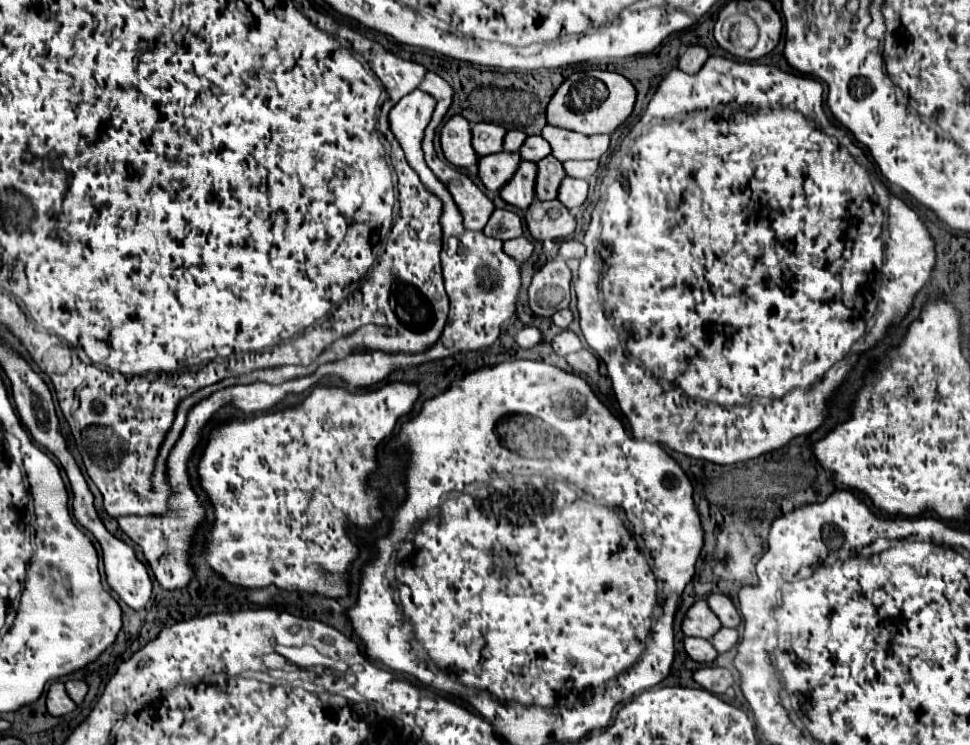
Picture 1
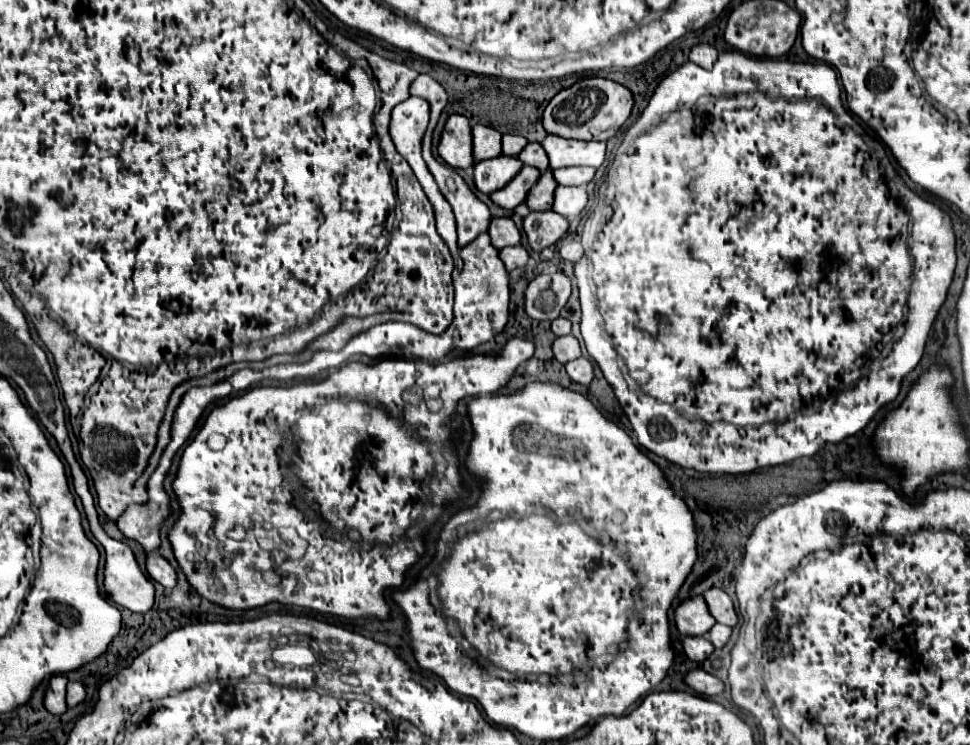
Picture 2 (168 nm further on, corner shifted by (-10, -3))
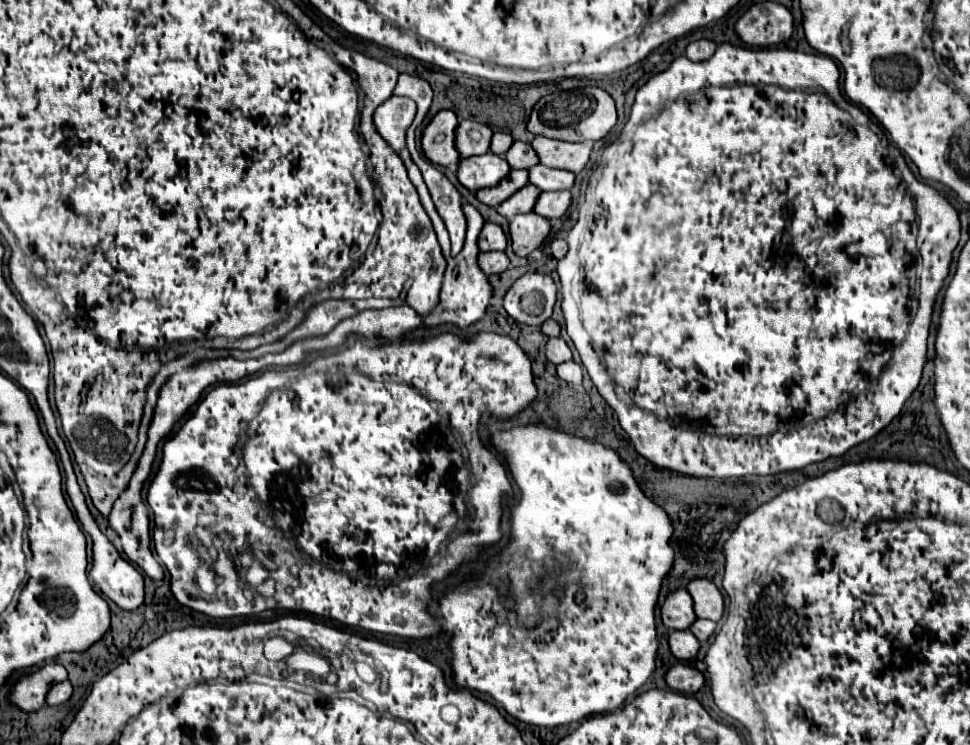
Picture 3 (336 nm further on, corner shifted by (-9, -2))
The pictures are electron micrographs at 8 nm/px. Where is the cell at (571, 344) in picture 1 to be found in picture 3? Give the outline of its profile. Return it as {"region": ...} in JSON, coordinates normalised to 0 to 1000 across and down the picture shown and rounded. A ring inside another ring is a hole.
{"region":[[[566,454],[562,467],[564,467],[564,481],[570,489],[578,489],[582,483],[589,483],[589,478],[591,478],[589,470],[587,470],[587,464],[578,454]]]}

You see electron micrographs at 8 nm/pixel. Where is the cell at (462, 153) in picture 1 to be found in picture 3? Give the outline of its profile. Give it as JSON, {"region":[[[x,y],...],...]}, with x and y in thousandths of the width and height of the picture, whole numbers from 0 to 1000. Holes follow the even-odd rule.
{"region":[[[453,148],[434,180],[434,199],[438,209],[453,223],[463,223],[473,217],[473,204],[469,201],[469,169],[473,166],[469,150]]]}

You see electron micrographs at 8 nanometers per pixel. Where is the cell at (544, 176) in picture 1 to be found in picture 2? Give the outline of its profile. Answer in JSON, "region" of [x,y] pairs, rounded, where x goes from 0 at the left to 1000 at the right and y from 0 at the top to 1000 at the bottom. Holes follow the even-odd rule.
{"region":[[[563,227],[557,235],[557,243],[544,259],[542,275],[548,283],[565,283],[565,281],[569,281],[569,267],[571,267],[573,251],[575,251],[575,246],[569,240],[569,227]]]}

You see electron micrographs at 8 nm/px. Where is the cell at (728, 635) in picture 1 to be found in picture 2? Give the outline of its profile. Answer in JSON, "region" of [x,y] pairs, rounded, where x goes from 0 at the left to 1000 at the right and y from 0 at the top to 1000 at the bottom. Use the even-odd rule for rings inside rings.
{"region":[[[738,836],[738,839],[732,844],[732,860],[736,863],[738,871],[744,871],[744,868],[753,860],[753,852],[755,852],[755,842],[751,842],[751,839]]]}

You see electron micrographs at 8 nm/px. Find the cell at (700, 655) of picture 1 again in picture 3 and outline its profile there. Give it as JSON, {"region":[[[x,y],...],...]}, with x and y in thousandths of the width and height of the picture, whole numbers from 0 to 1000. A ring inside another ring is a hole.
{"region":[[[694,846],[688,862],[690,862],[692,878],[700,886],[710,886],[721,872],[721,859],[716,859],[716,854],[710,846]]]}

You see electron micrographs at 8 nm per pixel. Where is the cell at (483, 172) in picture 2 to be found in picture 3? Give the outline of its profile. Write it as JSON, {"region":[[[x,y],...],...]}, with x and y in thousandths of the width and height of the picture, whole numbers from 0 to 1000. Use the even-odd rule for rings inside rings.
{"region":[[[502,204],[490,212],[475,212],[471,226],[471,242],[481,255],[490,258],[496,252],[512,250],[525,234],[525,228],[527,226],[519,209]]]}

